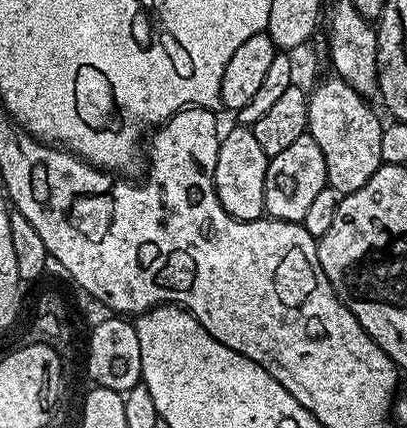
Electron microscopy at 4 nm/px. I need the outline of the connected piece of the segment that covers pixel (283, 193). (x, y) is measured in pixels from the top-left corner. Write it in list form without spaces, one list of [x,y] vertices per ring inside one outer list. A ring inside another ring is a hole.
[[[308,134],[295,138],[287,150],[269,157],[267,178],[265,179],[265,210],[272,219],[286,220],[292,224],[300,224],[305,219],[307,209],[312,205],[313,199],[327,186],[327,166],[323,162],[323,150],[319,150],[319,142]]]

